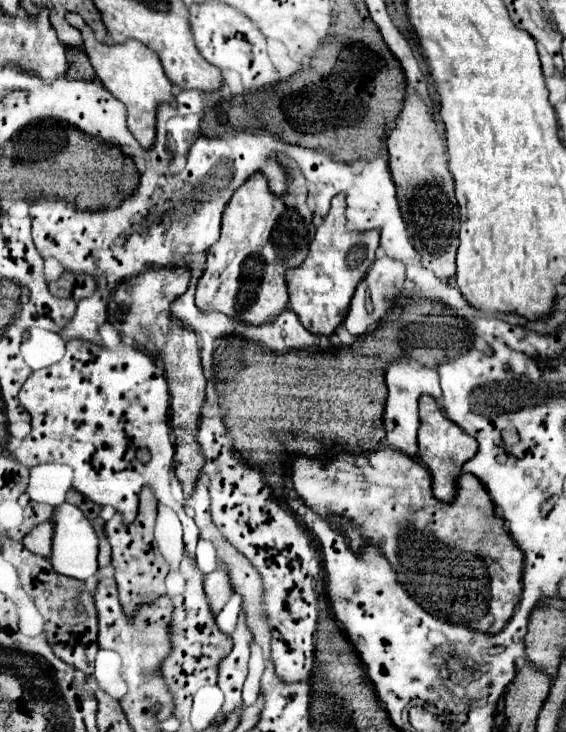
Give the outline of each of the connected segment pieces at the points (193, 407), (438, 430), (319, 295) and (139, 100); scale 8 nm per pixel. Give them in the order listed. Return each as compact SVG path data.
M147 268L145 272L123 280L111 294L109 302L109 322L117 326L123 338L129 342L143 346L157 362L163 364L169 396L171 396L171 424L175 434L175 474L183 484L185 494L193 492L195 480L205 464L201 446L195 440L195 432L199 426L201 404L205 400L205 376L201 366L201 350L197 344L197 334L173 318L171 304L187 290L191 282L189 270L179 268Z
M423 394L419 398L419 458L427 466L431 478L433 478L433 494L435 498L443 502L451 502L455 494L455 478L461 474L463 464L477 454L477 440L469 434L465 434L455 422L451 422L445 412L437 406L437 402L429 396Z
M337 194L331 200L331 210L323 224L317 228L315 238L309 246L309 254L301 266L287 270L289 306L299 316L301 324L315 334L333 334L343 322L349 302L355 294L357 284L367 274L371 262L375 260L375 250L379 246L379 230L351 232L347 230L345 218L345 194Z
M67 12L65 14L67 22L71 26L75 26L81 36L83 36L83 50L89 56L97 78L101 80L101 84L117 98L125 104L127 108L127 126L131 128L133 136L139 140L139 144L143 148L151 148L155 142L155 114L157 114L157 106L161 102L175 102L173 98L173 84L171 80L165 76L163 66L159 56L147 48L145 44L141 44L139 40L127 40L123 44L107 44L107 42L97 42L93 30L85 24L85 20L77 14L77 12Z

